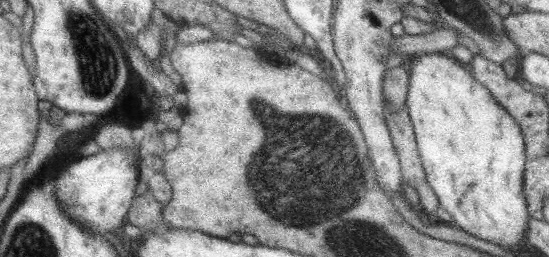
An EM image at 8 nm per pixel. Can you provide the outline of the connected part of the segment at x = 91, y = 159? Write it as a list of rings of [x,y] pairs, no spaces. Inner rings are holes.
[[[116,148],[101,149],[95,155],[80,156],[76,161],[68,161],[65,171],[59,173],[55,180],[55,194],[72,221],[112,241],[110,232],[116,232],[115,229],[125,222],[125,216],[136,197],[140,157],[130,148]]]

